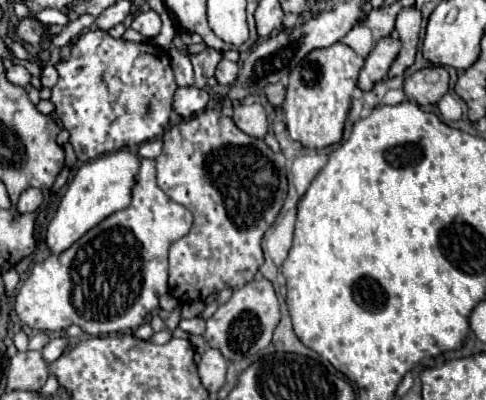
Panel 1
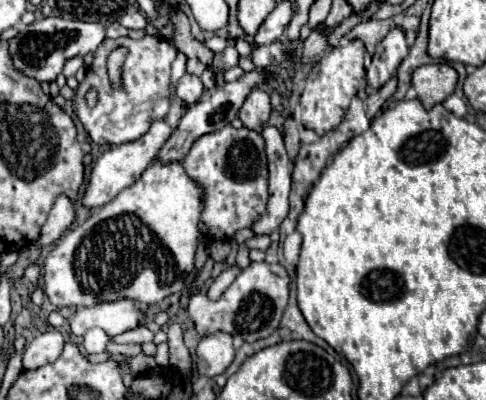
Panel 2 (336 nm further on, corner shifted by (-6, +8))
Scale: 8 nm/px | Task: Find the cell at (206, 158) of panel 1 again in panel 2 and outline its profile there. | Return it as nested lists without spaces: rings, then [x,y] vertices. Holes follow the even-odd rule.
[[[228,124],[218,132],[200,136],[180,164],[202,188],[204,210],[200,216],[200,232],[208,236],[208,240],[232,240],[238,230],[252,228],[252,224],[266,212],[268,160],[260,132]]]

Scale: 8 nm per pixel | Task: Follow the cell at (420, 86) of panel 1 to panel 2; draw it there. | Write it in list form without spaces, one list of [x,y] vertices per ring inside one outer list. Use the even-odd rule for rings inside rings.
[[[428,64],[420,66],[412,74],[412,86],[418,92],[418,100],[424,104],[424,108],[432,108],[434,104],[444,102],[456,86],[458,74],[450,64]]]

